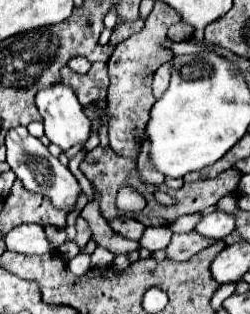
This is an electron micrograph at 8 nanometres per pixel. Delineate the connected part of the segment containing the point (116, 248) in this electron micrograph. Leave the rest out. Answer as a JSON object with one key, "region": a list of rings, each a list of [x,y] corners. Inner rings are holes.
{"region":[[[91,186],[91,190],[93,190],[93,200],[85,206],[80,216],[87,218],[91,232],[93,232],[93,240],[99,246],[107,248],[109,252],[113,252],[115,256],[117,254],[127,254],[131,250],[139,250],[137,242],[121,238],[119,234],[115,234],[111,230],[111,226],[107,224],[107,220],[101,216],[101,210],[99,210],[99,192],[95,190],[95,186]]]}

